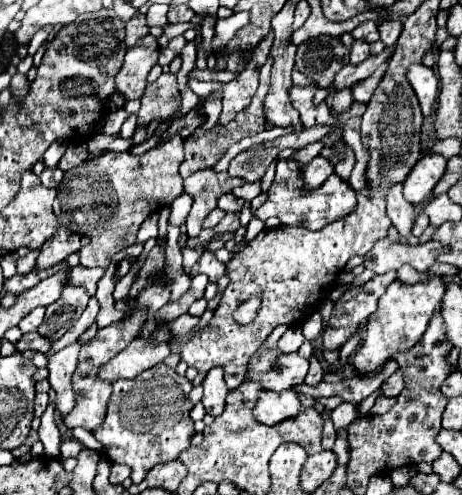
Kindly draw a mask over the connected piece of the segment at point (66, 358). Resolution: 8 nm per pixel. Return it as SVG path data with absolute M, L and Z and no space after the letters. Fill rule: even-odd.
M75 341L73 345L49 355L49 363L47 363L47 369L49 369L49 383L51 387L55 389L57 393L57 409L61 411L61 415L65 417L73 405L75 405L75 399L73 399L73 389L71 389L71 377L77 369L77 363L79 363L79 351L81 347L85 345L85 341Z

